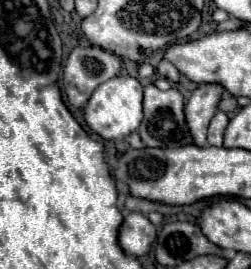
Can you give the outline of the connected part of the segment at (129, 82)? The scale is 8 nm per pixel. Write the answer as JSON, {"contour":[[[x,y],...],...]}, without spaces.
{"contour":[[[115,76],[109,82],[103,82],[93,96],[89,98],[83,114],[87,126],[99,134],[103,140],[123,140],[135,132],[143,118],[143,86],[133,76]]]}

